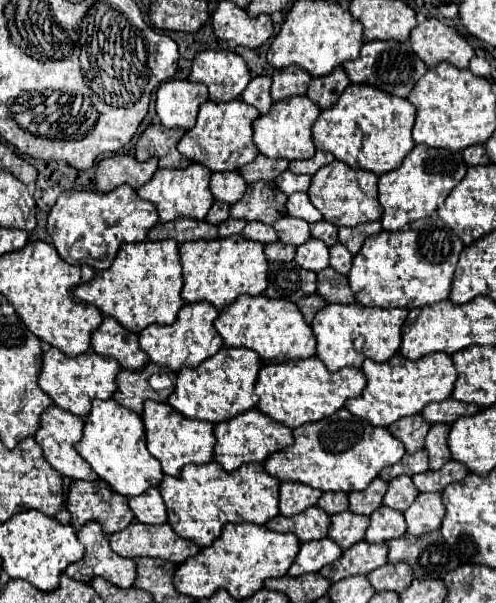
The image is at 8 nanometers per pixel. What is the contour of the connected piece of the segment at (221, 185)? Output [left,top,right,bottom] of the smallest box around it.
[211,171,247,203]

